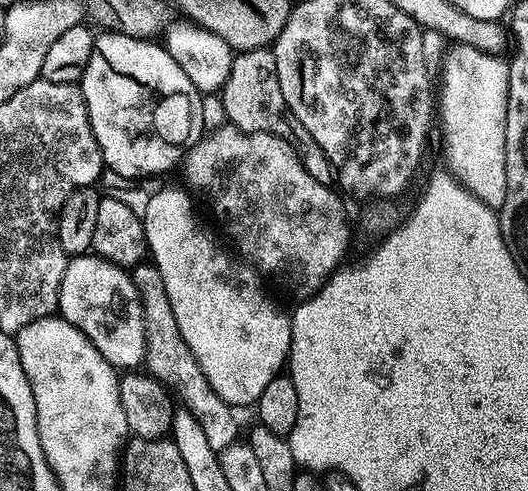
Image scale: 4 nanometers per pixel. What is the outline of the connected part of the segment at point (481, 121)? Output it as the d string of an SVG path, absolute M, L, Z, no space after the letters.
M454 46L451 49L443 65L441 97L437 99L445 167L457 183L498 211L502 209L507 194L505 131L509 63L496 54L481 52L475 47Z

